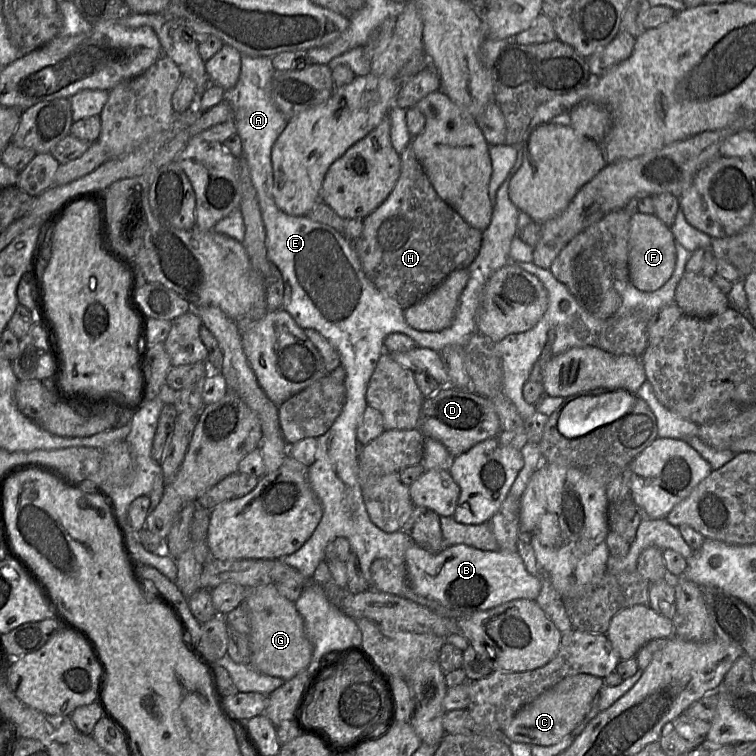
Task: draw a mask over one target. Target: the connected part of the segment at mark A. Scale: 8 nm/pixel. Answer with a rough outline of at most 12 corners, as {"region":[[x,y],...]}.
{"region":[[241,55],[224,90],[256,193],[288,122],[270,87],[271,57]]}

